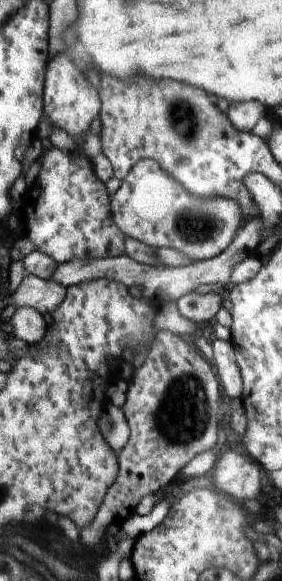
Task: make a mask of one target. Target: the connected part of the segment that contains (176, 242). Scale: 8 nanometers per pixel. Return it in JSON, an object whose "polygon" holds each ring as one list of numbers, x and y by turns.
{"polygon":[[148,157,140,160,138,164,133,166,132,170,128,174,125,174,117,192,111,197,111,213,116,226,118,226,124,235,130,236,130,238,136,238,136,240,140,240,140,242,144,242,144,244,152,246,153,249,158,247,168,247,176,249,178,252,183,252,193,261,205,261,217,257,220,253,224,253,231,245,230,242,234,242,234,236,238,234,238,228,240,228,240,214,242,214,242,210,240,210,240,204,236,202,236,199,228,197,212,197,207,199,191,193,189,190,186,190,186,187,182,186,170,173,163,170,162,166,159,165,159,162,156,159]]}

